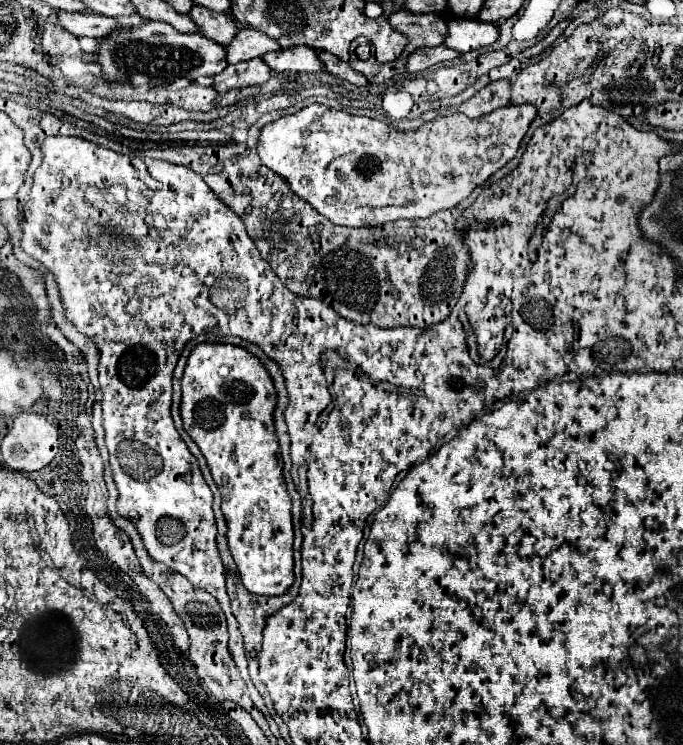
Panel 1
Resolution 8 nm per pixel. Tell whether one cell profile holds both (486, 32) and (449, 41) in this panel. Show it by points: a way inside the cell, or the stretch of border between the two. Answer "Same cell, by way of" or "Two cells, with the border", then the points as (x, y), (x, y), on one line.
Same cell, by way of (470, 41)

